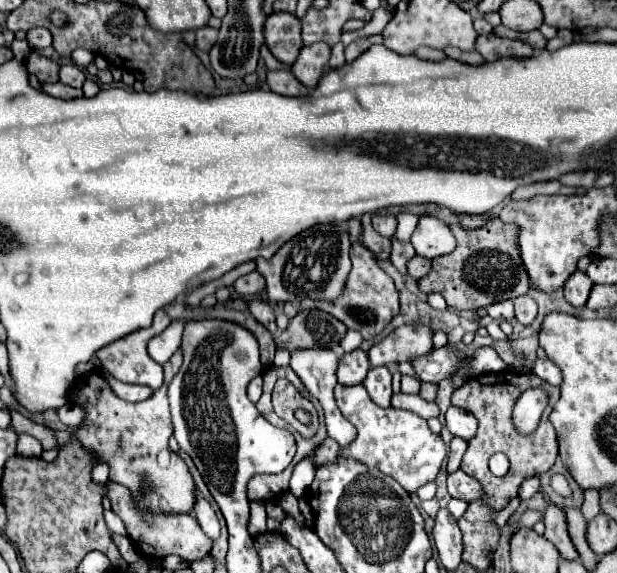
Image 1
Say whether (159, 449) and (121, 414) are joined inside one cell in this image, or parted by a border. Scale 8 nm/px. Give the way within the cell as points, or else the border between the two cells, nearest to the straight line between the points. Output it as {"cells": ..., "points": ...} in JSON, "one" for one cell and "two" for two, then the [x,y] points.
{"cells":"one","points":[[144,426]]}

